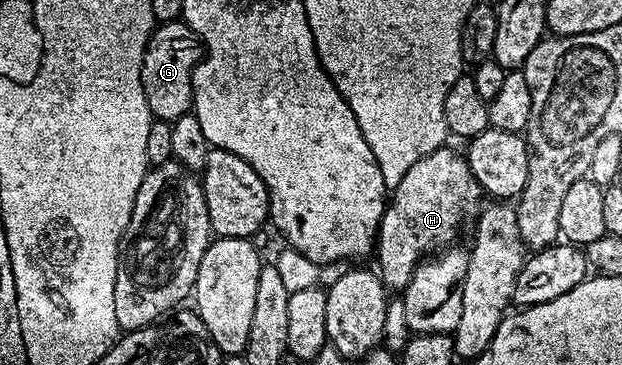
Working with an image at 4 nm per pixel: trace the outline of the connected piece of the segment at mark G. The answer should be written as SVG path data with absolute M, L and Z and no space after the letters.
M183 21L162 22L149 37L143 56L141 79L149 111L154 119L172 120L193 109L193 70L203 57L201 39Z

